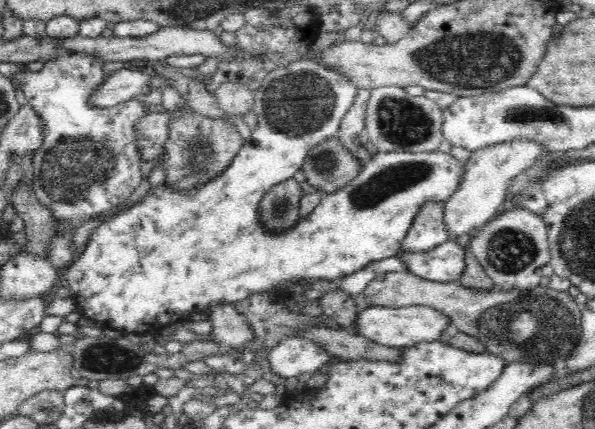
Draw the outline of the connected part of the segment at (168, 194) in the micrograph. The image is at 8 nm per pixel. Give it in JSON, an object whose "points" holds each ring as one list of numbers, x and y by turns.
{"points":[[323,30,317,36,316,40,310,46,309,51,299,61,290,63,287,67,278,67,276,70,269,72,259,86,255,90,254,110,258,116,258,126,252,130,252,136,245,140,242,150,236,154,233,162,230,163,218,178,212,178,210,182,206,182,204,186,198,188,190,188,190,190,173,190,165,183,156,186,148,196,144,196,141,202,132,205,130,208,123,209,121,213,102,223,89,236,86,244,86,249,82,256,77,256,75,261,70,265,65,275,62,277,62,282,69,289,70,299,76,303,76,310,84,318,93,321,96,326,103,329,120,330,123,333,132,334,160,334,162,330,166,330,172,324,178,324,182,321,189,321,190,316,198,310,208,310,216,304,230,304,248,298,252,294,266,293,276,288,284,288,292,282,298,280,319,280,327,279,330,281,338,281,348,274,354,274,358,270,364,268,367,264,384,260,389,257,394,257,401,250,402,242,405,240,408,229,411,227,412,221,416,213,426,204,426,202,446,202,454,192,458,190,460,182,462,182,462,174,464,174,464,165,466,161,455,160,451,154,435,151,432,153,402,153,400,152,379,152,375,159,364,165,361,174,352,180,345,188,338,190,330,195,322,197,320,204,312,210,310,214,301,217,287,231,281,233,272,233,268,231,262,223,260,223,260,215,258,210,260,202,276,184,284,182,287,179,294,177,298,170,302,170,302,165,306,156,311,149,326,140,337,137,339,134,342,120,348,111,353,106,353,102,358,88,351,80,344,78,339,72,330,70,329,66,324,66,319,62,319,54,328,47,338,44,342,41,350,41,350,38,343,38,344,30,336,30,336,32,324,32]]}

